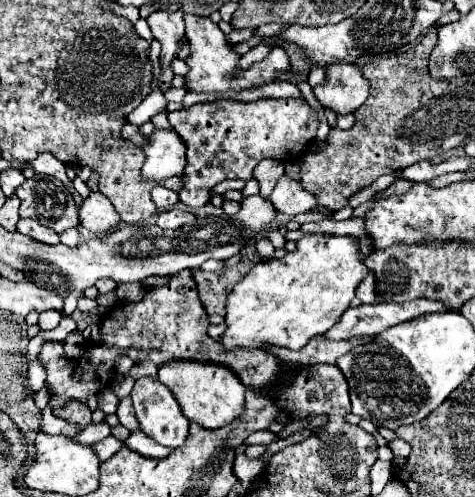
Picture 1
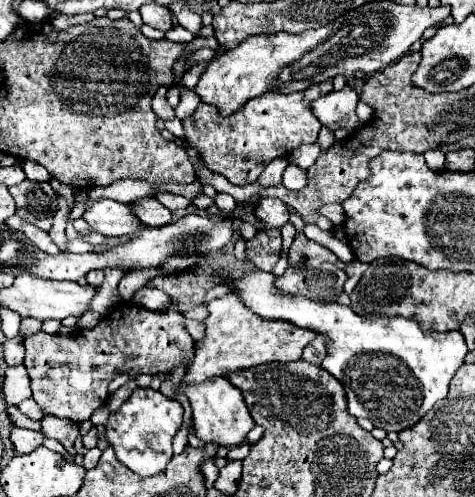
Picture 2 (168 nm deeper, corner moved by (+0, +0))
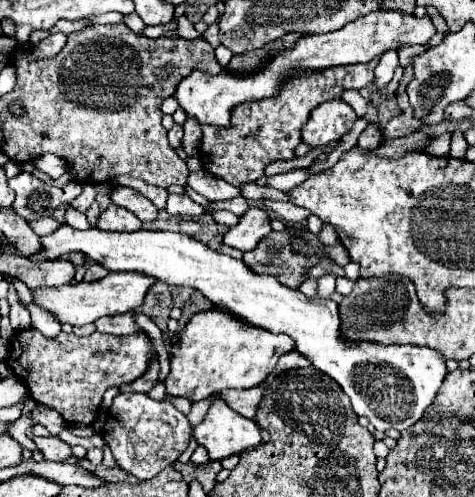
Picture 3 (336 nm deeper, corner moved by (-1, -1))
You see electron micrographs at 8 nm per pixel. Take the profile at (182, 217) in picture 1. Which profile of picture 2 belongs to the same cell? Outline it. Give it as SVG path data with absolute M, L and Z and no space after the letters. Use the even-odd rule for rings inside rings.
M154 197L136 199L134 203L136 203L136 215L144 225L162 227L172 223L172 211L168 211L168 207L158 203Z

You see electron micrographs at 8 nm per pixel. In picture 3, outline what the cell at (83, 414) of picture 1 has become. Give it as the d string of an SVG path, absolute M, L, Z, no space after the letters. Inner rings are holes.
M33 436L33 442L35 442L37 450L43 454L45 460L63 462L63 460L67 460L71 456L71 446L65 444L63 440L59 440L57 436L49 436L49 438Z

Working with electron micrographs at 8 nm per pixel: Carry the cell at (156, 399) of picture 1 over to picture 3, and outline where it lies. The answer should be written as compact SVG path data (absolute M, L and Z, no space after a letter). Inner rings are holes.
M117 394L109 408L105 440L125 472L139 480L149 480L185 452L191 440L191 424L187 416L167 400L159 402L147 394Z

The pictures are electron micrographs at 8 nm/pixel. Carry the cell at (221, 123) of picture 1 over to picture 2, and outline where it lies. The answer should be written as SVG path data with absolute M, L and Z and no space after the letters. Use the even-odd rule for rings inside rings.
M320 83L296 93L266 93L250 99L236 113L224 117L214 105L200 103L194 115L182 119L186 141L198 151L204 165L224 175L234 185L250 185L276 157L288 157L296 147L314 143L322 128L310 103L332 91L332 83Z

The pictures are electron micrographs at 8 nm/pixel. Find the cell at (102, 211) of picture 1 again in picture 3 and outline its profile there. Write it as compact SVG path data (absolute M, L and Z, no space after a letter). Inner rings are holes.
M111 204L101 216L97 228L101 230L115 230L115 232L137 232L141 230L141 220L125 208L117 208Z

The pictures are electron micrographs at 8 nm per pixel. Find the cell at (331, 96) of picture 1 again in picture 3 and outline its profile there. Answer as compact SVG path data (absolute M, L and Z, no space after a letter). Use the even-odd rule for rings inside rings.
M343 100L325 102L311 112L307 124L301 128L301 140L311 148L327 146L347 134L355 120L355 112Z

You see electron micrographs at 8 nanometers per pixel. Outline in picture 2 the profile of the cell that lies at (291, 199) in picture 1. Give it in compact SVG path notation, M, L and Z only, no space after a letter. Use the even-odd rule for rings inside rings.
M264 197L256 207L256 217L264 221L266 229L280 229L288 221L288 213L288 205L276 197Z

